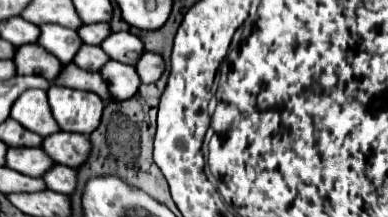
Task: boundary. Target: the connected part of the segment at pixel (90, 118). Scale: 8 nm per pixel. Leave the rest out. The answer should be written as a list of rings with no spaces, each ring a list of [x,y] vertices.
[[[51,86],[49,104],[53,110],[53,118],[65,132],[79,132],[89,136],[99,126],[103,100],[93,92]]]

